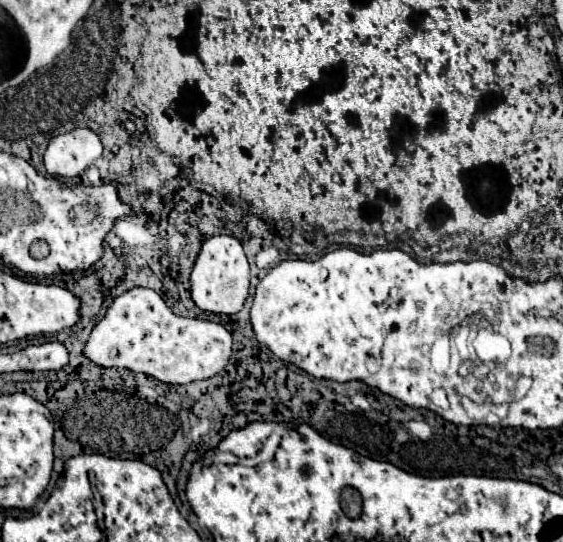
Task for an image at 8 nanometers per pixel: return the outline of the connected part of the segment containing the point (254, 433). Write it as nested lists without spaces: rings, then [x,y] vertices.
[[[249,423],[247,427],[243,429],[237,429],[237,431],[231,431],[221,443],[219,443],[219,451],[225,453],[233,453],[237,455],[239,459],[253,459],[261,447],[263,447],[263,441],[267,441],[267,437],[275,431],[279,423]]]

